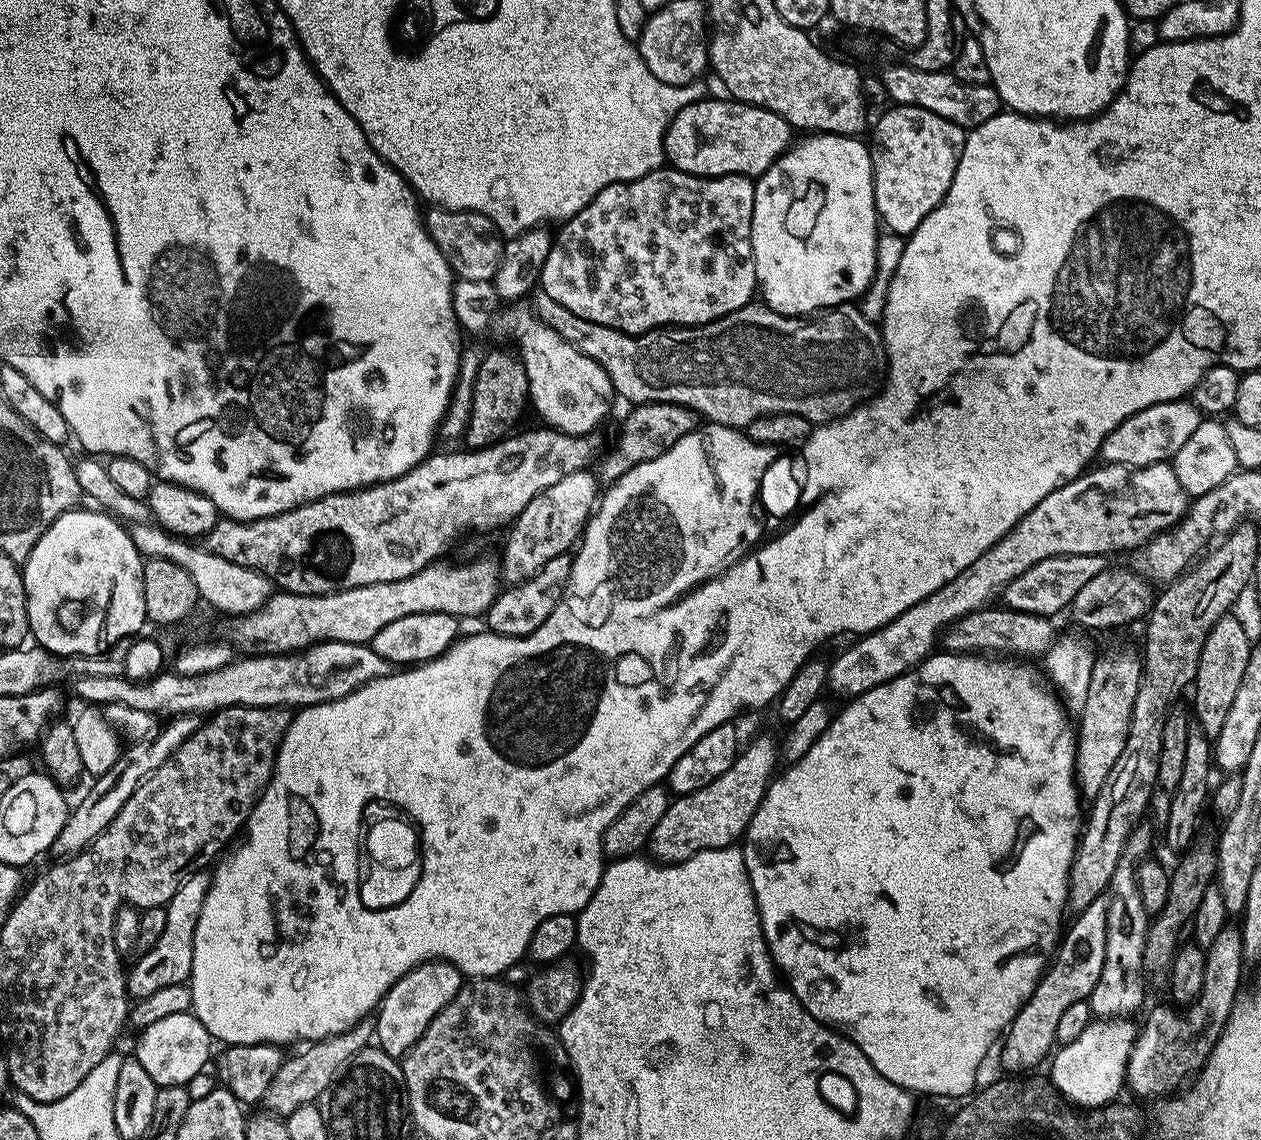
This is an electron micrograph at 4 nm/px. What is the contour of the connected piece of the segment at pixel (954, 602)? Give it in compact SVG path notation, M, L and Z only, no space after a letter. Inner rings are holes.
M1105 463L1100 467L1104 468L1098 468L1094 472L1085 470L1074 482L1054 490L1054 494L1046 494L1046 498L1042 498L1042 502L1038 502L1038 506L1034 506L1030 514L1021 518L997 544L990 546L990 550L986 550L982 558L970 562L970 566L966 566L966 570L962 570L958 578L946 582L946 586L934 590L934 594L930 594L922 602L910 606L910 610L894 618L884 628L853 639L852 645L836 661L827 665L827 691L832 691L836 696L844 696L843 698L861 696L866 694L866 690L874 690L874 686L882 686L898 678L903 672L915 668L933 655L940 633L949 624L966 614L977 612L979 608L989 607L995 601L992 600L995 596L997 599L1004 588L1014 582L1014 578L1018 578L1018 574L1026 574L1026 570L1030 570L1030 566L1034 566L1036 562L1074 554L1094 554L1108 558L1111 557L1111 552L1131 553L1148 540L1153 540L1160 532L1173 528L1190 507L1190 497L1182 490L1171 463L1151 464L1145 468L1127 468L1121 464Z

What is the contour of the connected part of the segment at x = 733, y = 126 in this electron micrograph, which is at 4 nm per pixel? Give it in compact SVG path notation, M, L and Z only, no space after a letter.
M705 98L694 102L690 106L686 106L682 110L678 110L678 114L672 119L664 135L664 155L667 163L671 165L671 167L677 168L679 172L694 174L695 176L751 176L758 178L781 156L781 154L783 154L783 152L788 151L788 149L792 147L794 143L794 130L781 116L774 114L770 110L759 108L753 104L744 104L741 100L733 100L731 98L723 99L724 100L711 100L711 98Z

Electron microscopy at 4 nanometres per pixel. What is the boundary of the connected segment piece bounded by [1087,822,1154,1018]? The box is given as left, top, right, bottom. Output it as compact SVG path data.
M1141 822L1126 838L1124 852L1108 883L1106 899L1106 946L1098 986L1088 995L1088 1006L1096 1018L1128 1018L1140 1008L1144 1000L1144 937L1148 933L1150 917L1142 906L1136 882L1136 866L1149 855L1152 848L1151 823Z

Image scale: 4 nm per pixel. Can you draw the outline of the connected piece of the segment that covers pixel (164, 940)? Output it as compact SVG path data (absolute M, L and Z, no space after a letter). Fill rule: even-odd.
M197 870L185 878L178 890L174 890L174 898L170 898L166 905L166 926L162 929L158 942L154 942L148 952L140 952L136 965L127 969L129 997L145 1000L150 994L154 994L154 990L183 984L191 977L194 962L194 926L198 926L198 914L202 914L202 902L206 902L206 894L211 884L211 875L207 871Z

